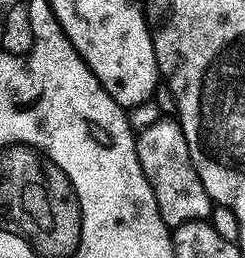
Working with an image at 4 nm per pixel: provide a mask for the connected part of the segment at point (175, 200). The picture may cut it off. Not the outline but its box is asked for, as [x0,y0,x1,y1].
[135,117,213,229]

